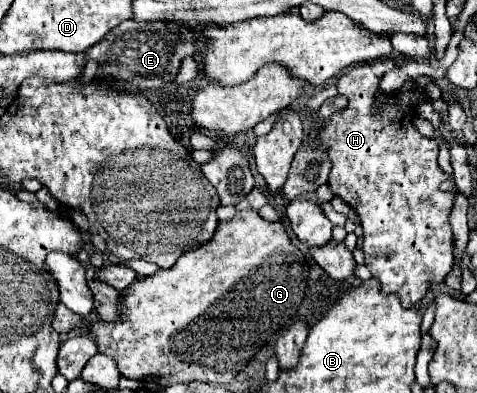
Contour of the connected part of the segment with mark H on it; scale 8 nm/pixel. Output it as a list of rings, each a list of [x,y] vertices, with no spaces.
[[[372,62],[356,66],[338,78],[338,90],[340,94],[348,96],[350,104],[346,110],[334,114],[326,122],[320,132],[320,142],[326,146],[328,156],[332,158],[332,174],[328,180],[332,192],[340,196],[348,206],[352,206],[360,216],[360,224],[364,228],[362,252],[366,268],[374,278],[380,280],[384,294],[396,294],[400,304],[410,308],[426,296],[430,286],[444,282],[446,274],[454,266],[452,230],[448,224],[454,194],[440,190],[446,174],[436,162],[438,146],[432,138],[422,136],[414,128],[414,110],[406,106],[398,96],[390,96],[388,104],[384,104],[382,112],[378,112],[376,98],[382,76],[384,74],[376,74],[376,62]]]

